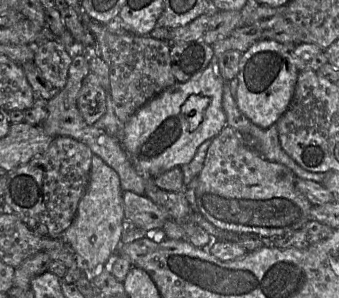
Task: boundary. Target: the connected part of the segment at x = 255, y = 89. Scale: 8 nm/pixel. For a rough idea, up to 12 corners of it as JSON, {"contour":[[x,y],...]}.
{"contour":[[262,39],[242,53],[234,97],[261,128],[293,98],[293,47]]}

